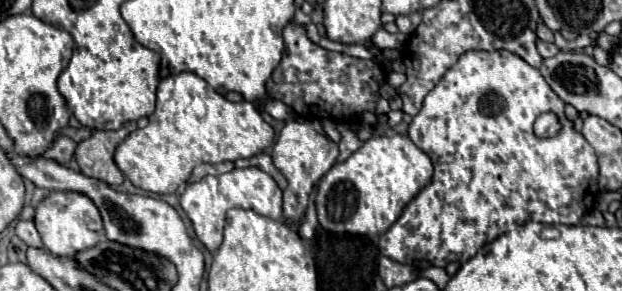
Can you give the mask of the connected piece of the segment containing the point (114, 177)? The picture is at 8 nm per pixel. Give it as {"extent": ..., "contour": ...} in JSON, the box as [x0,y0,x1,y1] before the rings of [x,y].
{"extent":[75,121,137,187],"contour":[[[127,121],[117,131],[99,131],[99,129],[91,131],[91,135],[77,143],[75,147],[75,159],[81,167],[81,173],[105,181],[111,187],[121,185],[123,173],[117,169],[113,155],[117,145],[135,129],[137,129],[135,121]]]}

